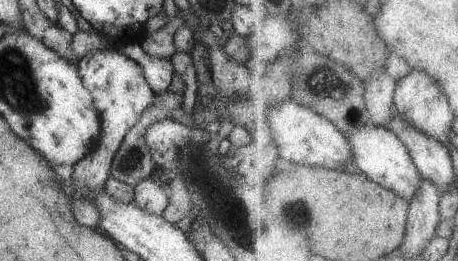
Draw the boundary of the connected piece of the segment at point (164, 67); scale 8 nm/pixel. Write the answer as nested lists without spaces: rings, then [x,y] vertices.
[[[128,43],[128,46],[122,46],[120,50],[141,66],[143,77],[156,95],[170,88],[172,74],[175,72],[170,59],[150,56],[140,43]]]

